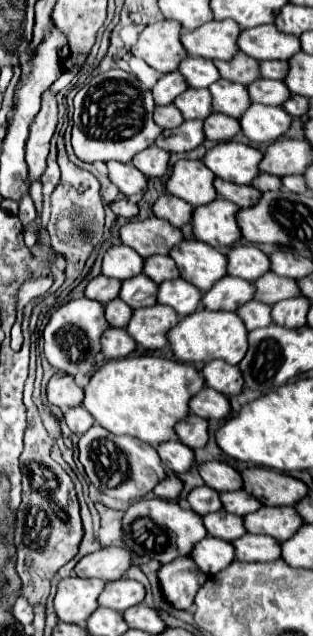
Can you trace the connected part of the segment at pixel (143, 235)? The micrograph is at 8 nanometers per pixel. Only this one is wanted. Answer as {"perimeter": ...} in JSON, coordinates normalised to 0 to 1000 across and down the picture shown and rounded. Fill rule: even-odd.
{"perimeter":[[[476,341],[463,347],[425,344],[387,357],[387,379],[425,388],[450,404],[482,404],[495,398],[540,401],[540,395],[585,379],[585,366],[508,341]]]}

